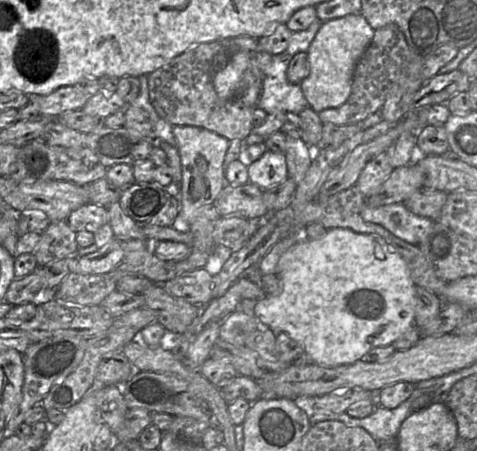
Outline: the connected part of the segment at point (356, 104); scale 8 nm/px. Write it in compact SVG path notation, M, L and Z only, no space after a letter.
M389 24L375 30L374 37L356 64L350 96L337 108L325 109L318 113L323 124L348 125L360 123L368 116L381 112L387 99L397 92L417 93L420 88L439 70L452 61L459 49L452 44L440 45L427 56L414 53L398 26Z

